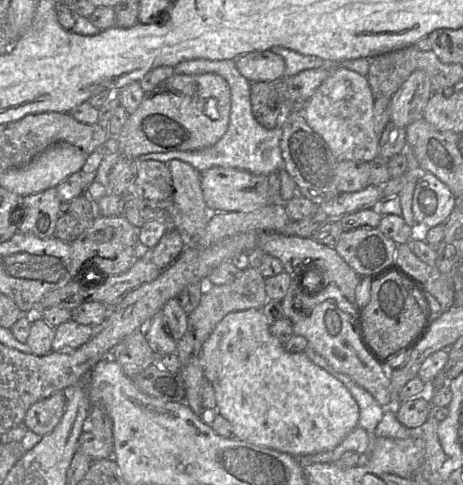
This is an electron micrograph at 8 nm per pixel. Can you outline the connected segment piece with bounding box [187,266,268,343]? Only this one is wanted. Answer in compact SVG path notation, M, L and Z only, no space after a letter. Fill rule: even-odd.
M249 266L241 270L228 284L206 286L198 306L187 316L187 333L203 343L227 314L245 309L262 309L268 301L265 279L257 270Z

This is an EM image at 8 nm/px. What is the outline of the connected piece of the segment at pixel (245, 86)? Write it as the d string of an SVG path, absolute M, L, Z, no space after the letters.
M186 60L174 67L174 73L186 75L215 73L222 76L228 82L231 91L231 110L228 129L222 138L210 147L196 151L169 151L144 154L136 159L138 162L157 160L167 163L170 160L180 160L190 164L200 173L213 167L224 167L241 169L253 174L268 176L276 170L285 169L280 149L282 129L280 126L267 129L255 119L250 98L251 82L239 72L235 60Z

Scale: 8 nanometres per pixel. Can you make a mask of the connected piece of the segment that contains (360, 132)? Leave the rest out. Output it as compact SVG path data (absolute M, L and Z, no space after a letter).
M330 69L330 75L315 90L303 106L303 115L308 125L322 137L337 161L353 160L370 162L379 156L380 136L376 133L373 119L375 98L366 76L347 69Z

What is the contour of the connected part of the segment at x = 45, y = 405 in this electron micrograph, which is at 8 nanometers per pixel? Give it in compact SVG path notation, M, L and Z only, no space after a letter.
M56 392L33 404L25 415L23 425L27 430L43 437L57 426L65 407L64 392Z

